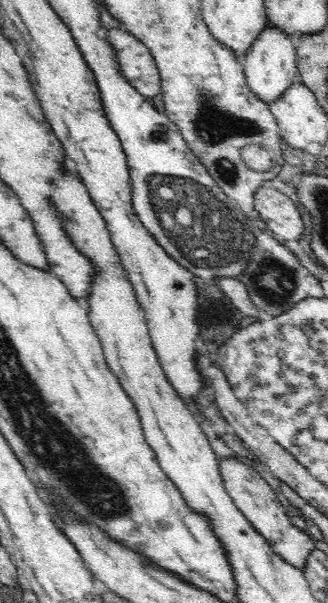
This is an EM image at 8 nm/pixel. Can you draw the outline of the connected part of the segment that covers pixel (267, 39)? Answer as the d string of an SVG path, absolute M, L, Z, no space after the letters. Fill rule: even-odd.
M274 25L261 31L241 64L245 69L247 84L265 102L271 103L278 99L295 81L300 80L293 35L282 32Z

